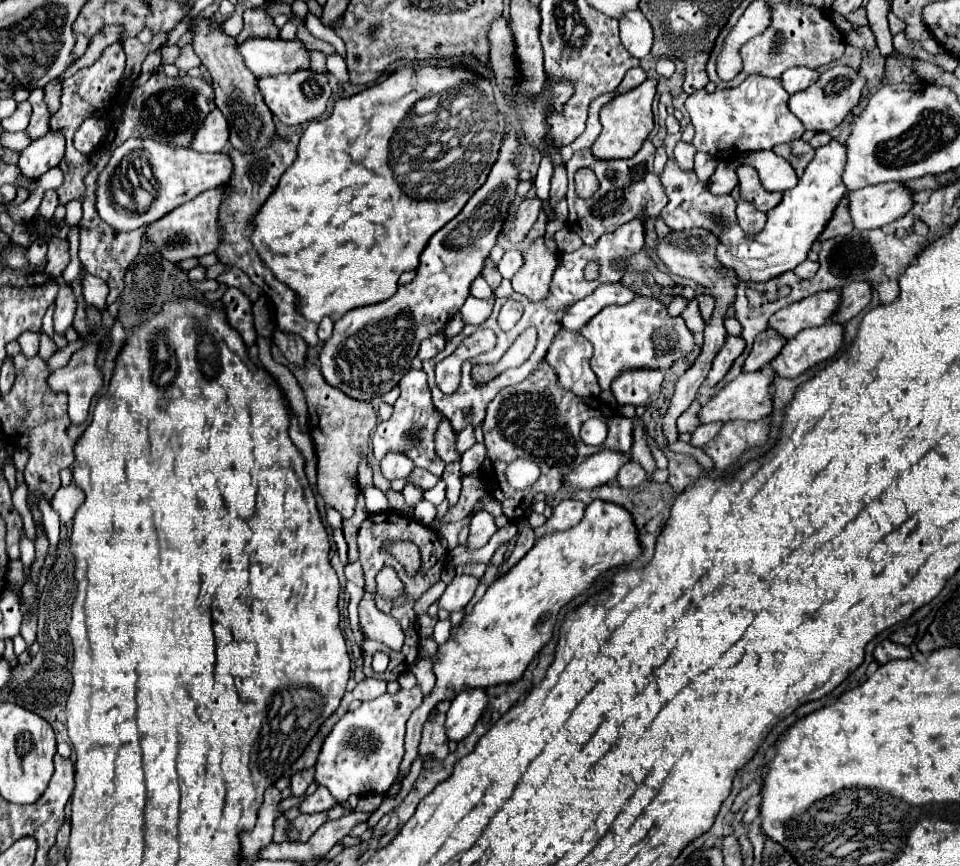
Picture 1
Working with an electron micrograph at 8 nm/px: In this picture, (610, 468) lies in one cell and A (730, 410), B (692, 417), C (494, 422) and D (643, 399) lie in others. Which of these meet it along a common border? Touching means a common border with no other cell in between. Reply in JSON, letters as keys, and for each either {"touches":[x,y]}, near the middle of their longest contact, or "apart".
{"A":"apart","B":"apart","C":{"touches":[590,456]},"D":"apart"}

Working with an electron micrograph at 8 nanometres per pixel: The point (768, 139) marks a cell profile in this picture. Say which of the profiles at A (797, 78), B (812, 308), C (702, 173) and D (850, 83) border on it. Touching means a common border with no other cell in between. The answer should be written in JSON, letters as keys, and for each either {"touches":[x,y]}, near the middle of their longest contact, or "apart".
{"A":{"touches":[784,87]},"B":"apart","C":{"touches":[708,154]},"D":{"touches":[794,113]}}

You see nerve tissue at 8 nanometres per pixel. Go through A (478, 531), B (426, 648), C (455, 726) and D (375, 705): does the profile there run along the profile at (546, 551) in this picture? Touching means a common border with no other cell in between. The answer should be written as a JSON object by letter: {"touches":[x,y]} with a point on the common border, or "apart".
{"A":"apart","B":{"touches":[436,653]},"C":{"touches":[467,689]},"D":{"touches":[404,737]}}

